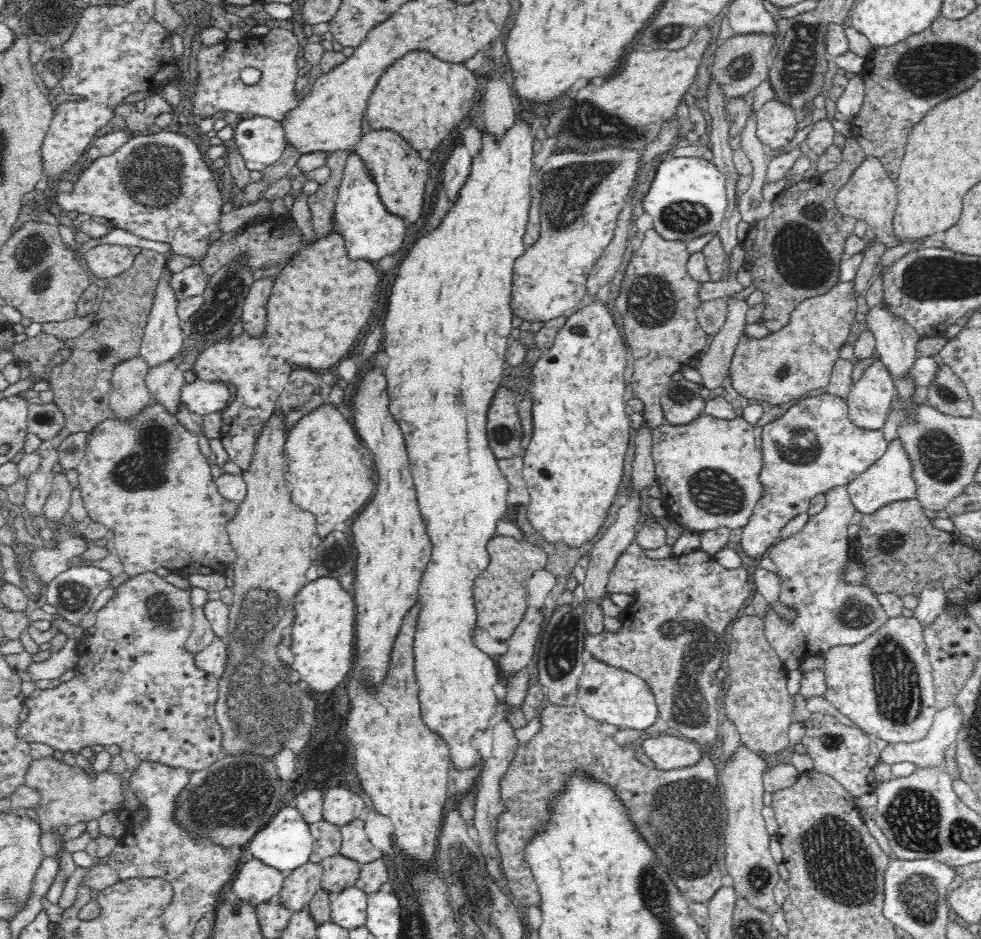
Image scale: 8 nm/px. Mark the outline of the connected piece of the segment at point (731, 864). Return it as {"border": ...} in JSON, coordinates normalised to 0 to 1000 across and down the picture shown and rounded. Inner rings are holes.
{"border":[[[756,791],[751,792],[747,802],[740,807],[734,835],[738,837],[736,848],[740,848],[741,878],[736,891],[740,902],[739,922],[742,931],[748,935],[748,947],[754,954],[760,955],[767,964],[787,970],[791,968],[788,946],[793,941],[793,919],[786,908],[786,889],[781,884],[777,870],[779,860],[778,826],[783,822],[781,808],[769,798]]]}

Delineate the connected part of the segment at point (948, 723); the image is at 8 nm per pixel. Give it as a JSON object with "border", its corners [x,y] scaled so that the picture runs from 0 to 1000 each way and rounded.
{"border":[[[967,751],[955,757],[948,780],[940,787],[931,791],[905,791],[896,803],[901,814],[914,812],[930,812],[936,817],[946,815],[960,815],[961,799],[968,789],[975,789],[976,781],[981,775],[983,767],[979,752]]]}

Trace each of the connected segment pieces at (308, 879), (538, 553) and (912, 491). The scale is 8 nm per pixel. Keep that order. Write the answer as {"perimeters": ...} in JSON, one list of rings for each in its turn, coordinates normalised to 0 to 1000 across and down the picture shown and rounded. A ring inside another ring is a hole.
{"perimeters":[[[[314,918],[291,934],[282,955],[286,965],[298,972],[313,967],[319,954],[327,946],[328,928],[329,924],[325,919]]],[[[504,571],[497,588],[502,592],[502,601],[484,620],[487,667],[501,675],[504,682],[516,684],[534,659],[538,646],[538,618],[546,607],[555,606],[558,590],[538,575],[524,575],[518,571]]],[[[916,464],[913,469],[905,471],[903,481],[893,492],[885,495],[885,498],[882,498],[881,503],[873,508],[873,511],[861,519],[873,543],[880,548],[889,547],[906,535],[935,530],[936,517],[934,517],[934,510],[930,508],[930,503],[932,503],[932,494],[930,494],[928,482],[922,478],[922,472]]]]}

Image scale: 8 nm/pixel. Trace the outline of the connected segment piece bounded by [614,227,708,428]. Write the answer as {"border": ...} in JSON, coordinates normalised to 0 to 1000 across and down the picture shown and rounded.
{"border":[[[663,243],[657,247],[657,253],[648,260],[648,264],[640,279],[637,293],[634,296],[633,309],[627,319],[626,326],[634,338],[636,360],[642,368],[642,378],[646,386],[646,397],[642,409],[645,423],[652,425],[655,430],[654,443],[661,453],[667,456],[678,452],[674,438],[674,419],[683,409],[684,400],[694,396],[702,389],[706,380],[722,371],[720,355],[715,350],[709,340],[709,328],[714,326],[713,298],[707,298],[701,291],[700,279],[703,268],[697,257],[679,256],[669,244]]]}

